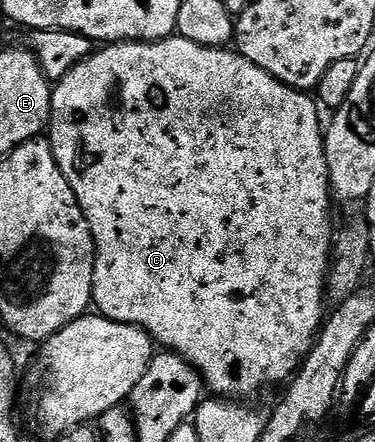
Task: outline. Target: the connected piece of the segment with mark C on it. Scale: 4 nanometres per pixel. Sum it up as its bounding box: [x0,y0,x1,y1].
[49,36,333,400]

